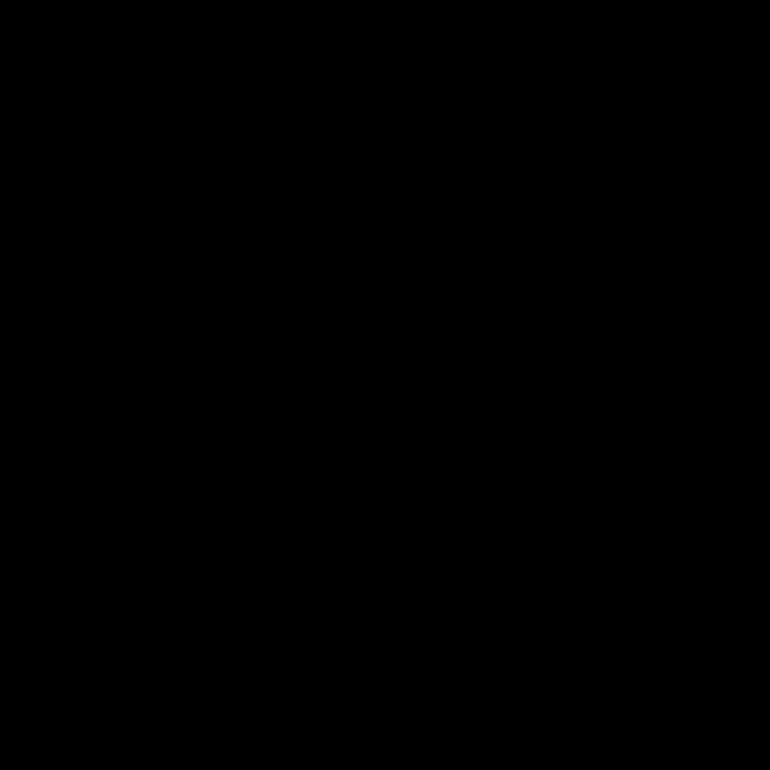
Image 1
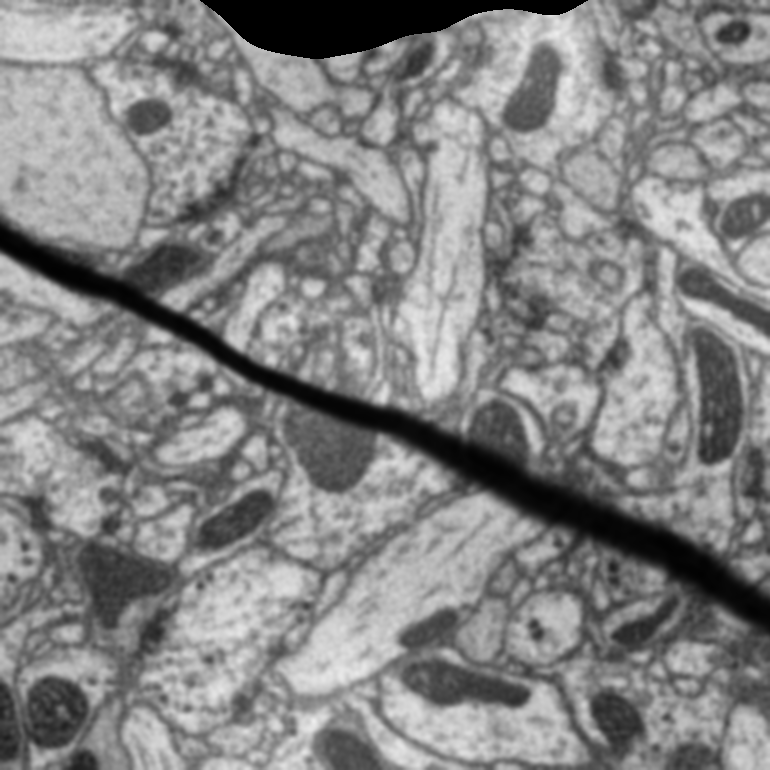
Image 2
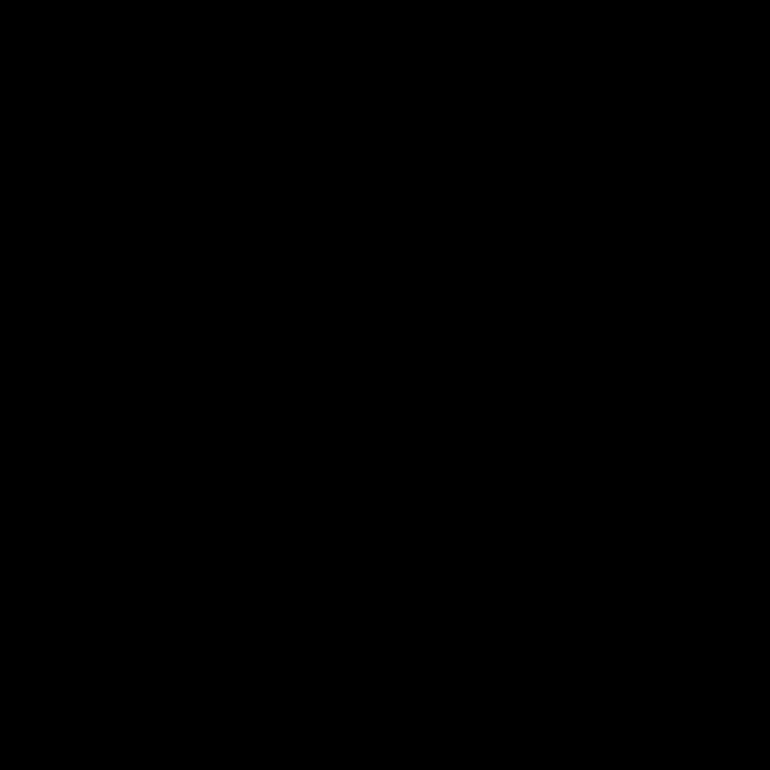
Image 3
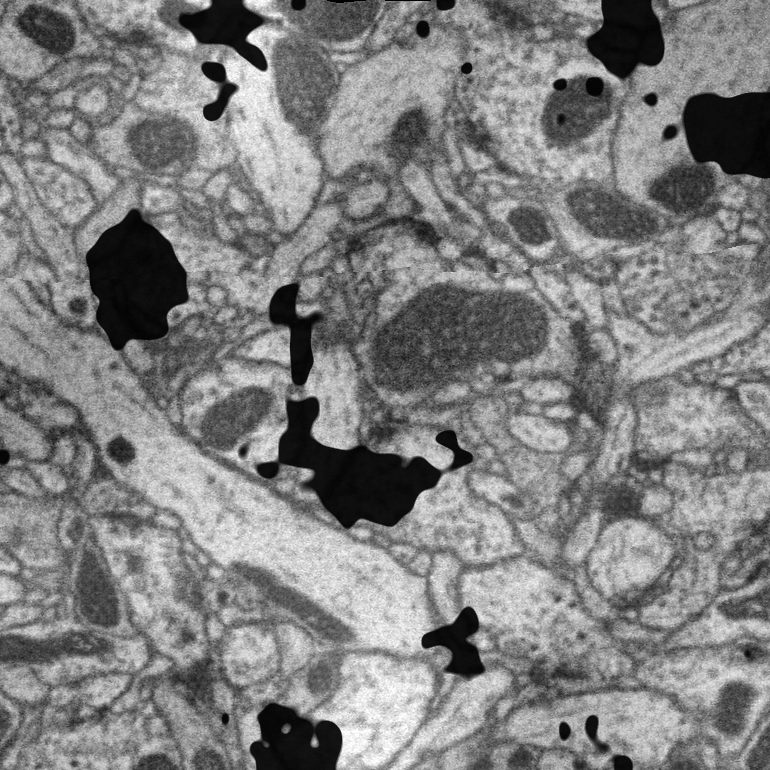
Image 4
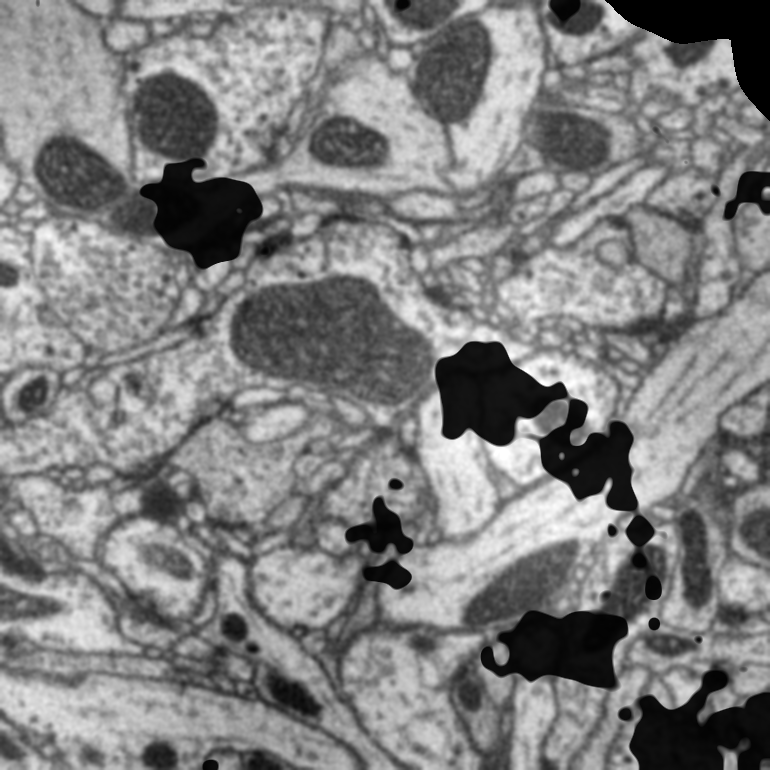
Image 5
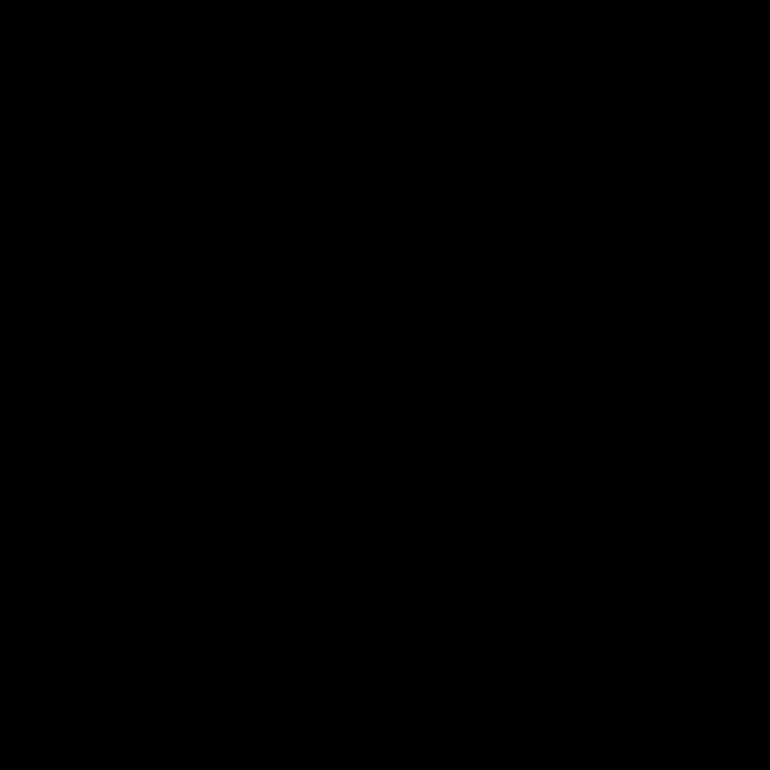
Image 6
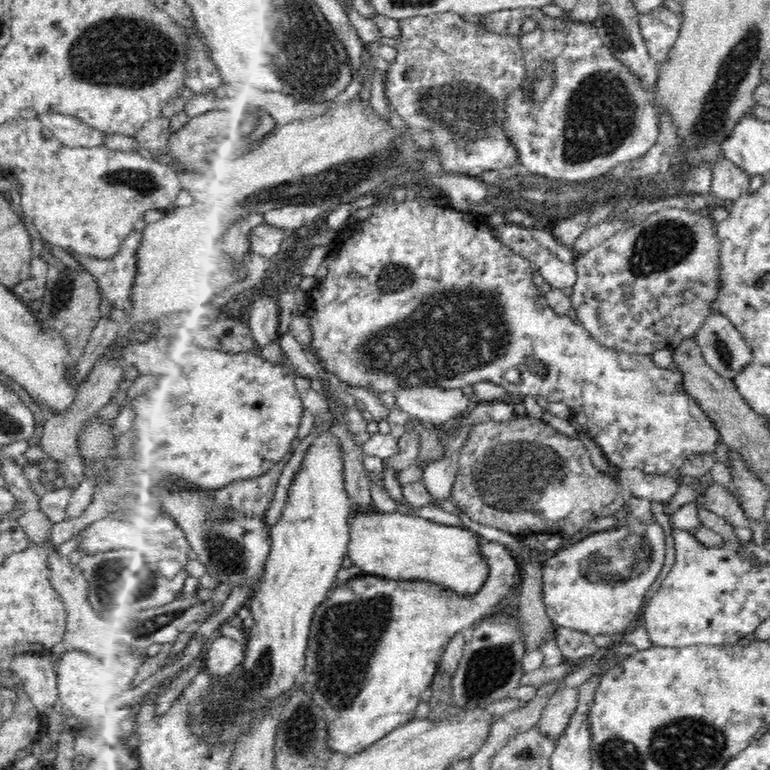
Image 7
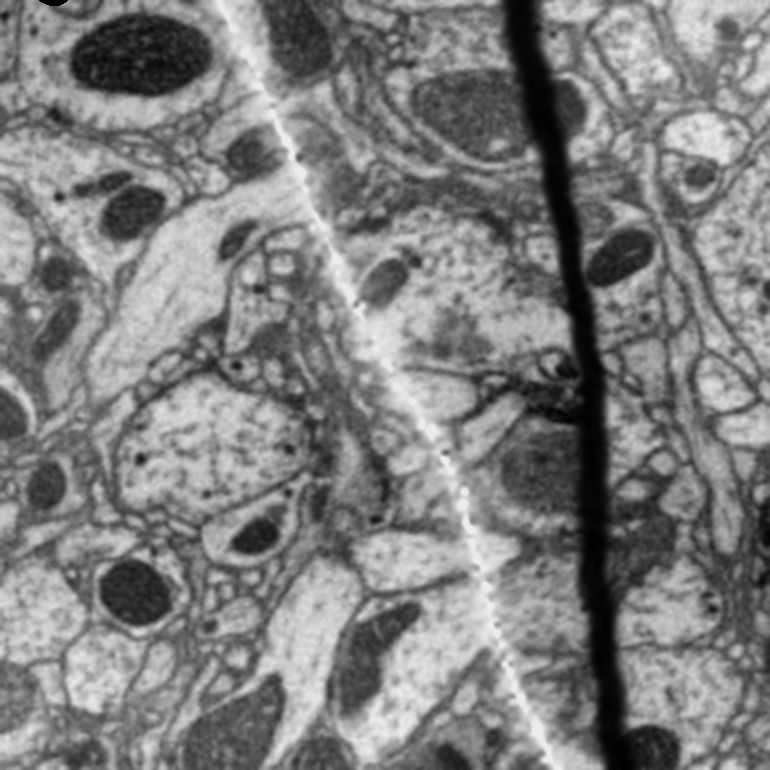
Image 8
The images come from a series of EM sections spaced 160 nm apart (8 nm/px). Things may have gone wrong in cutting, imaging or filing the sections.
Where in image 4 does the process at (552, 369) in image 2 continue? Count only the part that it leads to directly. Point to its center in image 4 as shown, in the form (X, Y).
(281, 344)

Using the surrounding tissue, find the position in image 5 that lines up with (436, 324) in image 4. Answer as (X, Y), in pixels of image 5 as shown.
(350, 325)

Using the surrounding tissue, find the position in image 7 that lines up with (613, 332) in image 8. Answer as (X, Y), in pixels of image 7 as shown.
(651, 330)

